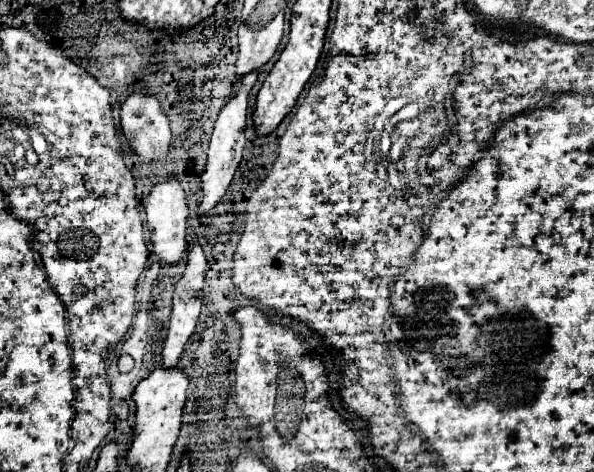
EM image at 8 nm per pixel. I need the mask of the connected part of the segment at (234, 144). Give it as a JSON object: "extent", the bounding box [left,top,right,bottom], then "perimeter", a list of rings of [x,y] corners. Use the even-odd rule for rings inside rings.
{"extent":[198,73,258,215],"perimeter":[[[250,73],[246,77],[240,79],[240,91],[236,97],[232,97],[228,101],[228,105],[220,111],[212,139],[210,139],[210,149],[208,149],[208,163],[204,173],[200,175],[200,187],[202,187],[202,201],[198,205],[198,215],[206,215],[214,205],[218,205],[222,201],[222,197],[226,195],[234,173],[242,161],[242,151],[246,145],[246,137],[244,137],[244,125],[246,125],[246,109],[248,109],[248,93],[252,89],[252,85],[256,83],[258,73]]]}

